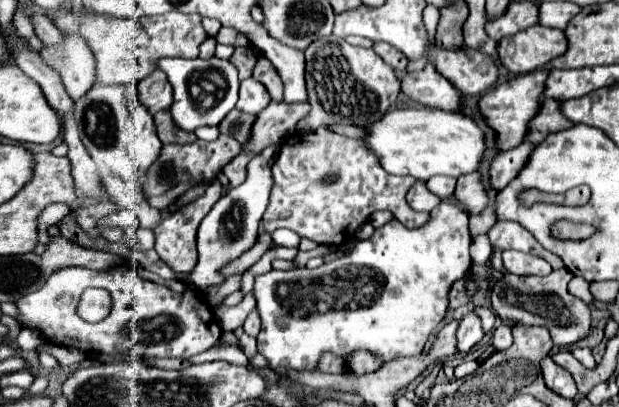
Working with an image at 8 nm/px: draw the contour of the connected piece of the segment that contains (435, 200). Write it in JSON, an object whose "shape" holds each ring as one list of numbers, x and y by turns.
{"shape":[[416,181,416,185,412,185,406,195,406,201,414,211,432,211,440,203,440,197,430,193,424,181]]}

